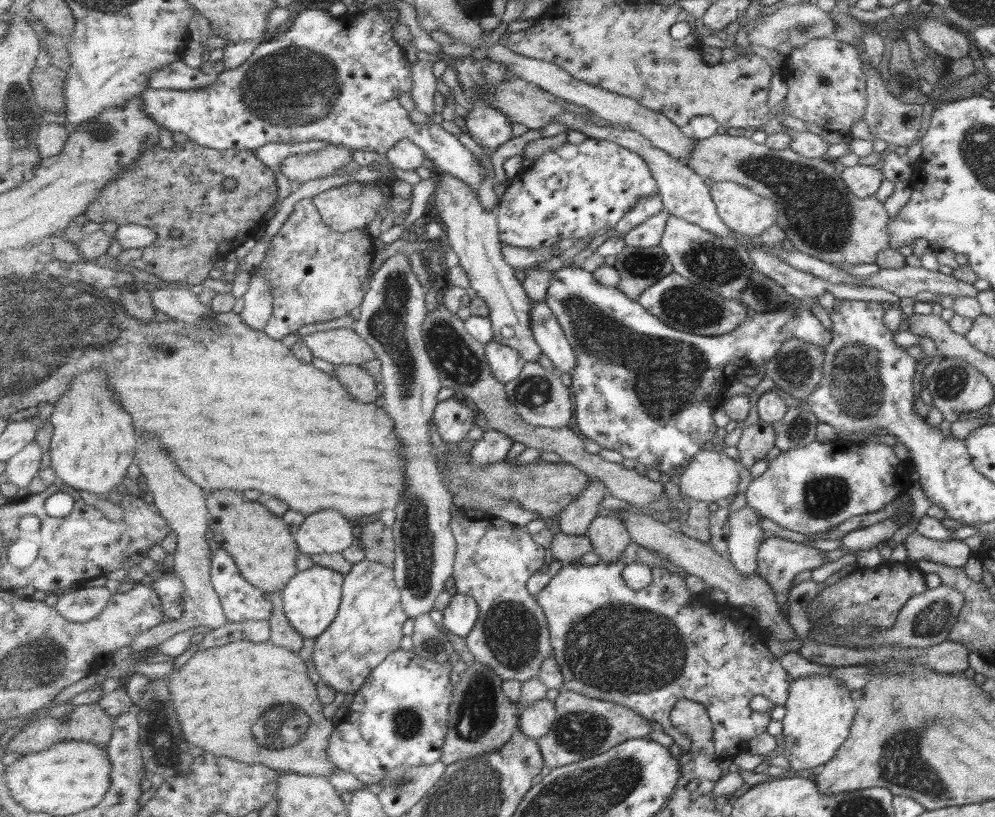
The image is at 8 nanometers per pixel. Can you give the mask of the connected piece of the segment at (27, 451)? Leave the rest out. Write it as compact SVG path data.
M37 441L30 443L20 454L7 461L8 467L4 472L4 478L17 484L25 492L32 484L32 480L41 474L44 453L40 443Z

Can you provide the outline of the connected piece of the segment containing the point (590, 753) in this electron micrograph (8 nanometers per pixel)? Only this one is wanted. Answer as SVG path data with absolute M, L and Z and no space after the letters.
M567 689L561 692L556 704L558 718L554 730L539 740L546 765L552 770L595 758L632 739L647 739L656 723L630 706L605 702Z

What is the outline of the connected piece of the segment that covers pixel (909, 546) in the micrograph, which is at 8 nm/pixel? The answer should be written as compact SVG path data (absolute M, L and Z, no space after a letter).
M914 531L902 542L907 558L912 561L927 560L956 568L964 567L971 550L966 541L956 539L934 540Z

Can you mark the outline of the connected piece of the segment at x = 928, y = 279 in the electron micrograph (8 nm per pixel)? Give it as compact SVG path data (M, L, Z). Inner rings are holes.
M908 265L898 269L882 269L868 278L862 277L862 281L866 287L882 288L900 298L915 298L919 292L930 292L943 297L952 296L952 298L978 295L976 288L968 282L956 280L954 276L948 276L939 271Z

